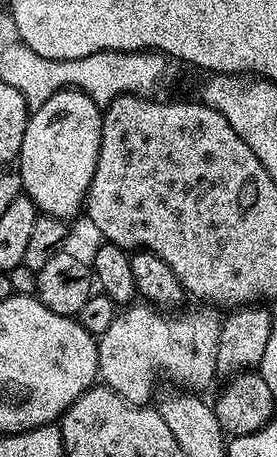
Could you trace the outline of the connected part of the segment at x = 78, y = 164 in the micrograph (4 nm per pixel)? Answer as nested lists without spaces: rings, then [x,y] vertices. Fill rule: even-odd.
[[[78,88],[59,90],[51,94],[47,102],[32,109],[21,143],[19,175],[22,193],[29,197],[32,204],[37,207],[38,213],[69,222],[76,212],[80,213],[84,209],[85,195],[91,186],[91,178],[95,178],[95,166],[99,162],[102,115],[102,107]]]

